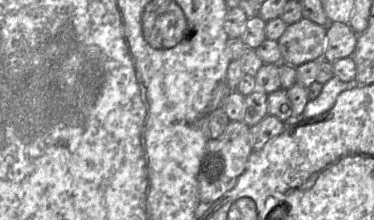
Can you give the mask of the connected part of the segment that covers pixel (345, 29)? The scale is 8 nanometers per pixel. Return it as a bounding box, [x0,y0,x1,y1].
[323,23,358,63]

